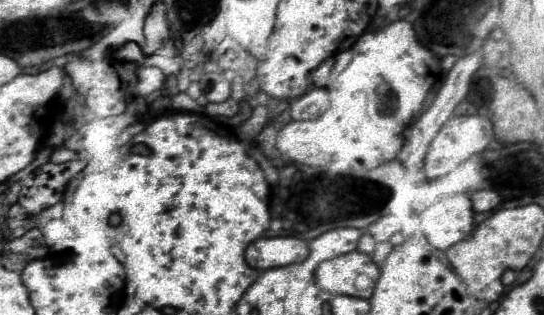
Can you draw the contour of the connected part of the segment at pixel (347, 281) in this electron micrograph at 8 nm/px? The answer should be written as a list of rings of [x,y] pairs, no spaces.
[[[351,251],[345,255],[339,255],[335,259],[323,261],[315,271],[315,283],[329,293],[341,293],[351,297],[369,299],[373,289],[357,289],[355,281],[359,275],[367,275],[371,281],[379,277],[377,265],[371,261],[369,255]]]

